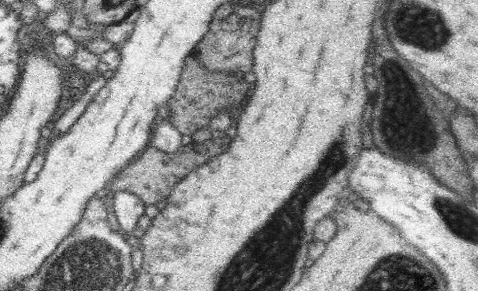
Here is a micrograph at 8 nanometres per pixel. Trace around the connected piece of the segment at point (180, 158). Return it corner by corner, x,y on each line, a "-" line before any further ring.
228,135
221,138
212,137
201,143
192,142
188,145
181,145
180,149
175,152
165,152
148,144
137,160
129,161
129,164
112,178
107,190
129,191
130,193
135,193
145,205
157,204
157,202
168,198
173,187
187,173
201,166
207,159
225,152
230,142
231,138

